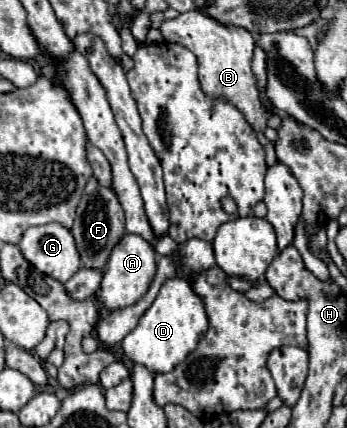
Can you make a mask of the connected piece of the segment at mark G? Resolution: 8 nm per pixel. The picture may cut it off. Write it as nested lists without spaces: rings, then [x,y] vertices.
[[[57,222],[29,228],[17,246],[27,262],[59,282],[67,282],[81,268],[71,230]]]

